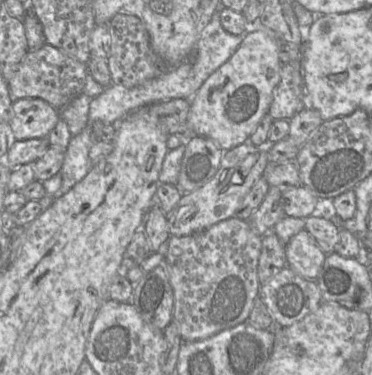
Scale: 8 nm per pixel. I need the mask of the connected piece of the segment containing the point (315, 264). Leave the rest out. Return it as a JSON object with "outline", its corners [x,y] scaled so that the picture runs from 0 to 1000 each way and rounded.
{"outline":[[[820,611],[777,640],[766,672],[772,712],[831,747],[852,744],[879,680]]]}

